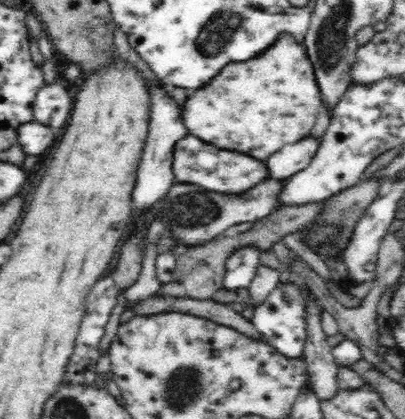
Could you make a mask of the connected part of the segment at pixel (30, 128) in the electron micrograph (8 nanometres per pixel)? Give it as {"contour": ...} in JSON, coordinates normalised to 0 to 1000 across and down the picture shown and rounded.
{"contour":[[[79,286],[49,298],[47,325],[40,332],[42,346],[74,370],[99,370],[136,341],[138,313],[96,289]]]}

